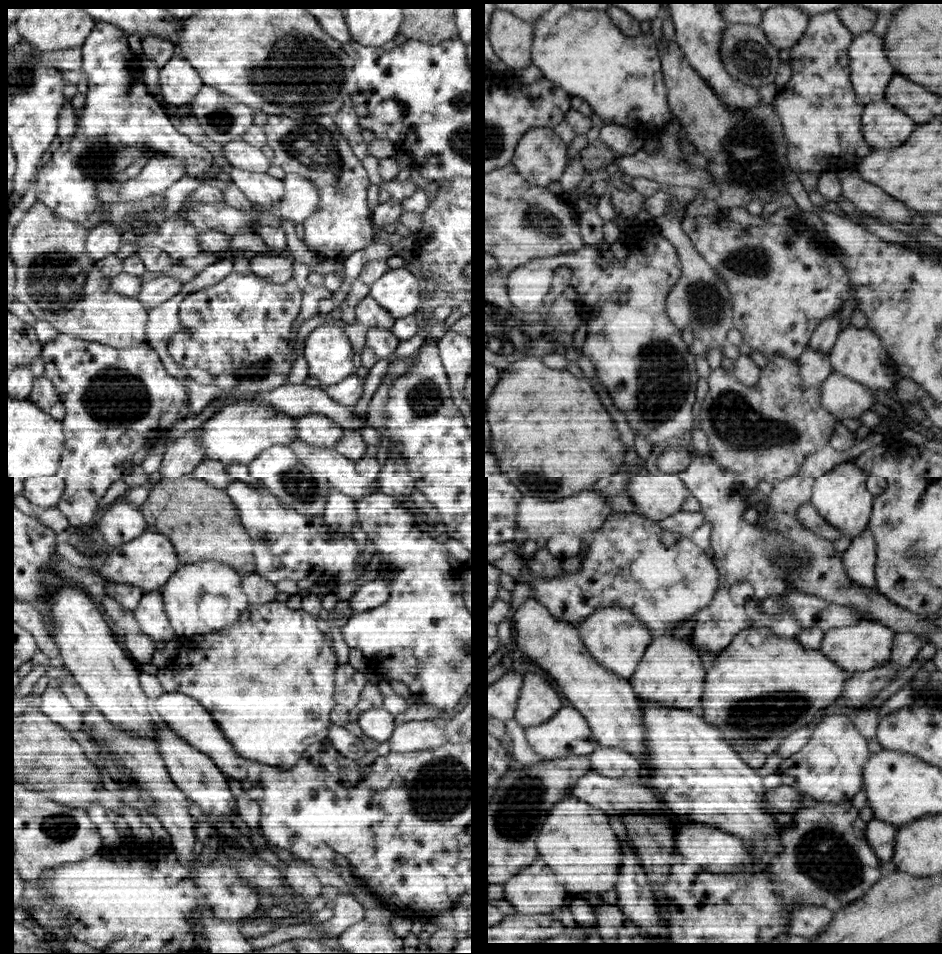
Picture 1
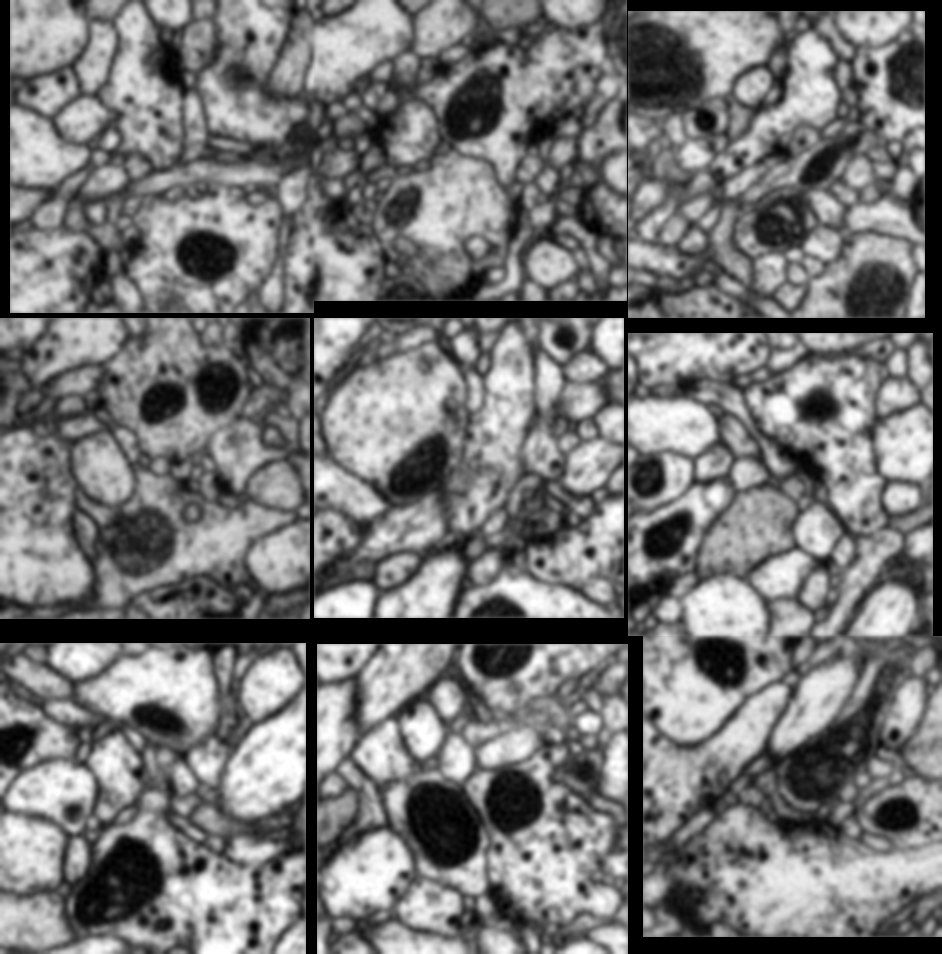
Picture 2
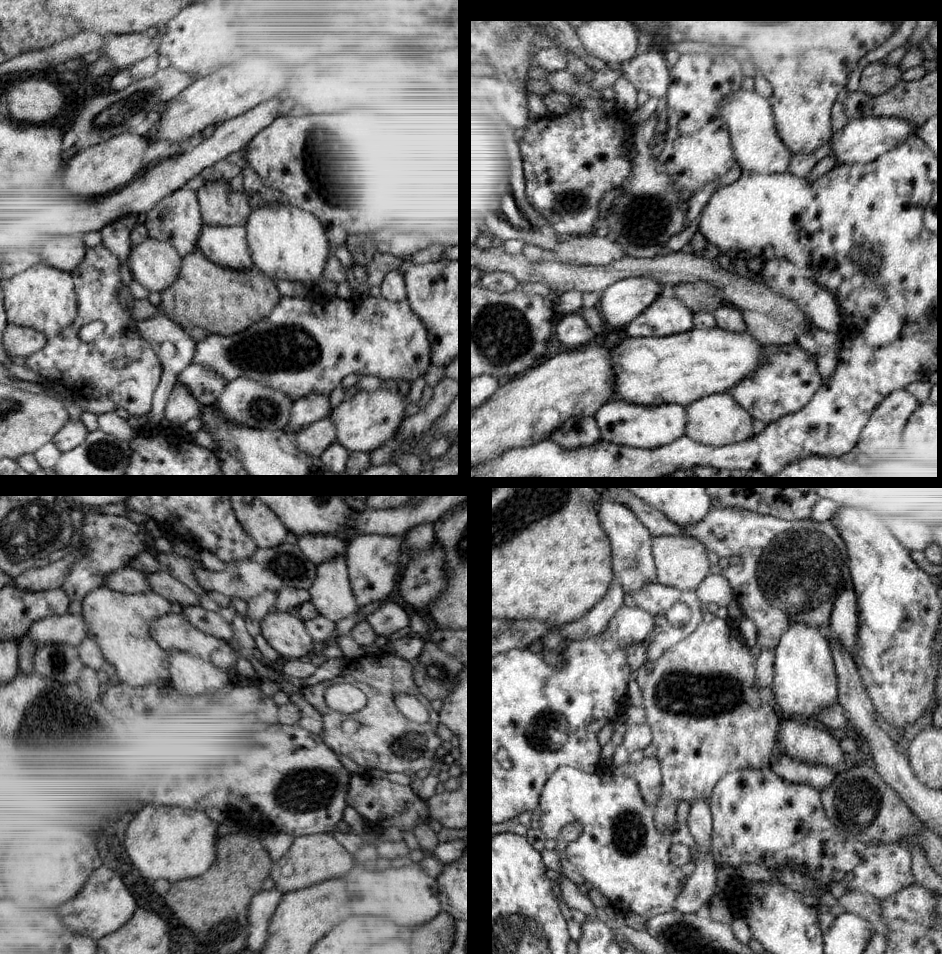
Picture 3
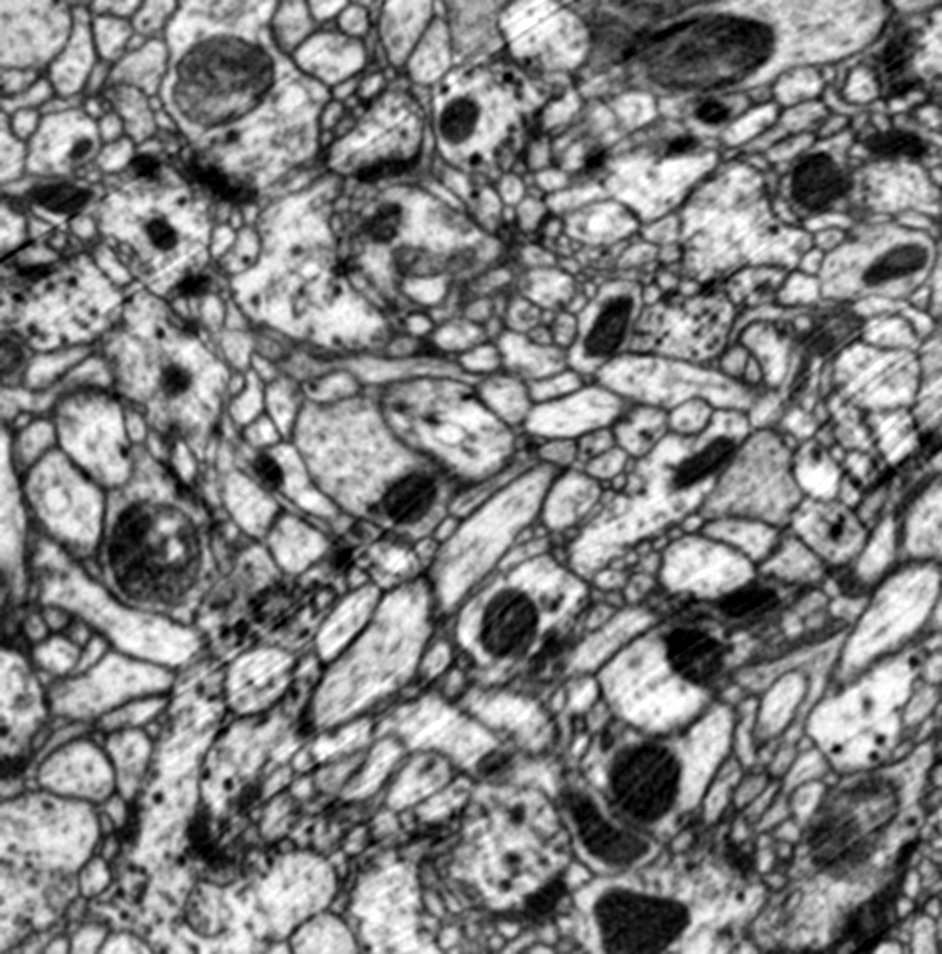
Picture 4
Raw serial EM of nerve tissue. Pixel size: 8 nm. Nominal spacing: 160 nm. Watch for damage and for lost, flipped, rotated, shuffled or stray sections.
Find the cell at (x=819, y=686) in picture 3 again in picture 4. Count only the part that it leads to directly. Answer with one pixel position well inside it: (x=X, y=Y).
(x=92, y=428)

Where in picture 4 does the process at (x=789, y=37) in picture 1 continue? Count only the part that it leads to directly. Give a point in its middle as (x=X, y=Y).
(x=114, y=0)

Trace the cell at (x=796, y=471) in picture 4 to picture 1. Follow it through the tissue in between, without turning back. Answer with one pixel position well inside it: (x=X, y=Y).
(x=123, y=522)

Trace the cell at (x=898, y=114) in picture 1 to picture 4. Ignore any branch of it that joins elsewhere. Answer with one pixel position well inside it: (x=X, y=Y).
(x=67, y=141)

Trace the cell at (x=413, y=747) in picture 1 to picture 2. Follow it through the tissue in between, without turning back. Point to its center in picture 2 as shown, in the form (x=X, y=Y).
(x=520, y=745)

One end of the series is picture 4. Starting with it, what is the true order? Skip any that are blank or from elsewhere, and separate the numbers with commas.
4, 3, 2, 1

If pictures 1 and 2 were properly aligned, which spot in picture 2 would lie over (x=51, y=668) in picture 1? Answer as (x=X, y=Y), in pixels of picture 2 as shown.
(x=918, y=652)

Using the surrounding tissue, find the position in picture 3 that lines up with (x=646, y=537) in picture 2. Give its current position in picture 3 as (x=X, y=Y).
(x=310, y=350)

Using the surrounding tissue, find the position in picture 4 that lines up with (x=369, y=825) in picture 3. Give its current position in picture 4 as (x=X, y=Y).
(x=398, y=106)

